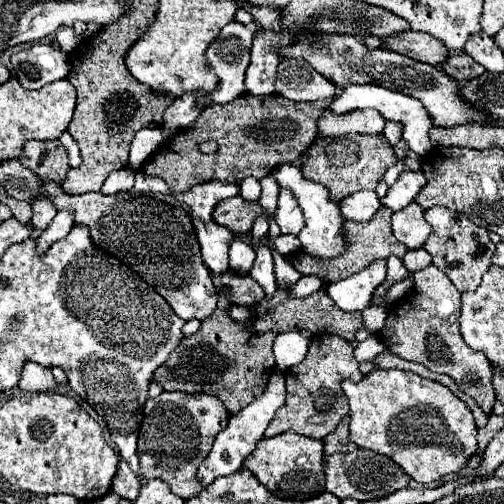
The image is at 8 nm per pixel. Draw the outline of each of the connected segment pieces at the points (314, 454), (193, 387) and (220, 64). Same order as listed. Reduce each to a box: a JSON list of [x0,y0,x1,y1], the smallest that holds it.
[[244,433,324,499],[152,293,276,413],[206,21,254,103]]

